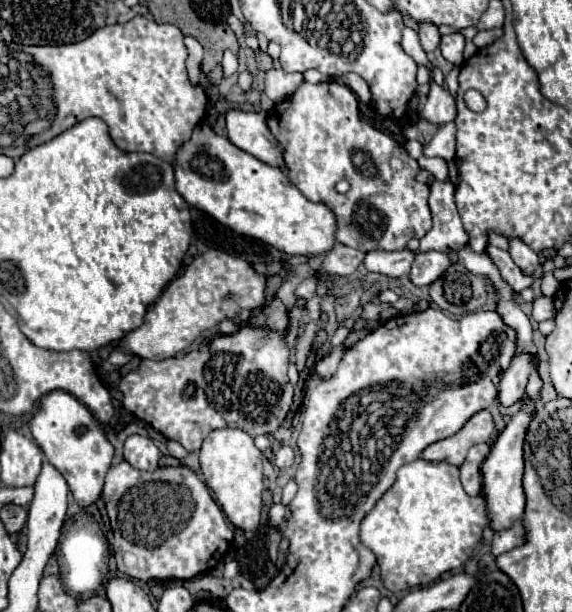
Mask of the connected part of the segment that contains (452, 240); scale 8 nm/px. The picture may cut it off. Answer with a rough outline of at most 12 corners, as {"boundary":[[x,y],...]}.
{"boundary":[[433,182],[433,228],[417,252],[449,252],[469,244],[451,182]]}

